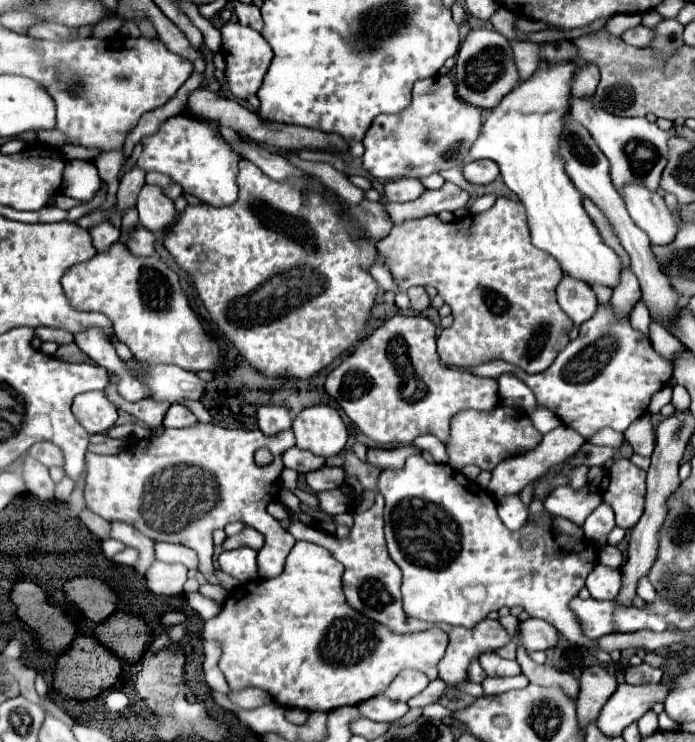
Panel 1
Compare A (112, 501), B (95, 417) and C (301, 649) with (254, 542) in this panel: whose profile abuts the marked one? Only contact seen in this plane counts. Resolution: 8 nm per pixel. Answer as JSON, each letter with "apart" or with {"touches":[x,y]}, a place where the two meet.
{"A":{"touches":[258,533]},"B":"apart","C":"apart"}

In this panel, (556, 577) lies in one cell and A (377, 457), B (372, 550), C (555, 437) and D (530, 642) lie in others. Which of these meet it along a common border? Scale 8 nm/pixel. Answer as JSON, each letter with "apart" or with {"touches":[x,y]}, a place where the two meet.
{"A":{"touches":[402,464]},"B":{"touches":[398,566]},"C":{"touches":[491,494]},"D":{"touches":[548,623]}}

